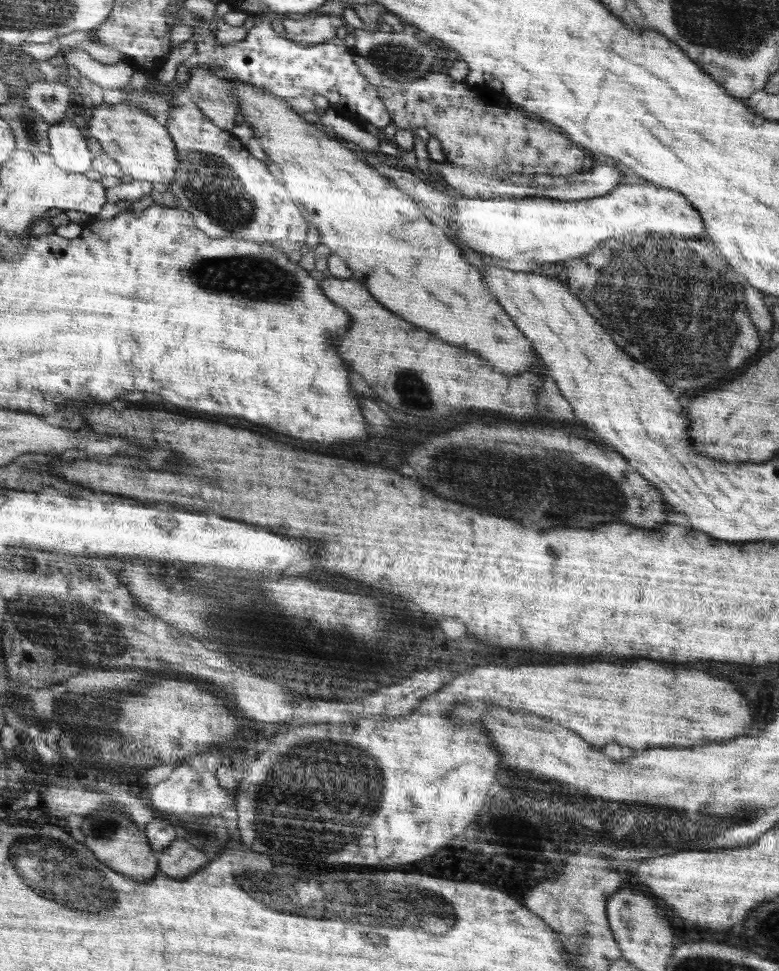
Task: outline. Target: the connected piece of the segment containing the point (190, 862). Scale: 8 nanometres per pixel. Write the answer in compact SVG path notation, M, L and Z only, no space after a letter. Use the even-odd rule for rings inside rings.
M178 835L160 852L158 862L162 874L180 879L193 876L198 869L204 868L208 862L208 855L192 846L187 838Z

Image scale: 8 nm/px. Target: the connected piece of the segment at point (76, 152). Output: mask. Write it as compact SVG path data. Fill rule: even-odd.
M69 114L66 117L66 121L49 126L49 153L57 165L68 173L84 174L92 166L91 150L86 146L83 132L72 124L73 116Z

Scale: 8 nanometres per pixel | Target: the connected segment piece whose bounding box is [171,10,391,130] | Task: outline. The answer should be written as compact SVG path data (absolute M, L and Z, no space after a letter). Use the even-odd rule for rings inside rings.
M180 10L172 15L171 20L175 19L192 26L194 30L190 40L196 42L195 52L199 56L200 65L209 68L211 71L215 69L213 72L219 74L222 79L227 79L228 81L240 80L240 82L246 82L246 84L252 84L256 87L264 87L270 90L269 92L272 95L282 97L285 100L296 98L296 96L312 97L314 94L320 94L320 96L324 96L328 100L330 108L338 111L342 110L342 108L348 108L356 113L356 117L364 124L372 124L380 130L391 124L387 108L378 96L376 88L370 85L360 74L358 67L352 61L353 49L348 48L342 39L334 37L332 40L322 44L302 46L293 40L276 34L270 21L262 21L254 17L256 25L247 31L246 38L242 42L218 44L213 23L205 20L203 16L199 16L199 14L189 10ZM198 20L200 22L203 20L204 23L199 29L197 29L198 24L196 23Z

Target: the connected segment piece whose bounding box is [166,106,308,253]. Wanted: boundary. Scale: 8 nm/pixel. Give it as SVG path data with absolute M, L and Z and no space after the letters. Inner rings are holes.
M179 106L170 114L166 126L173 137L173 141L180 157L176 180L168 183L168 191L174 196L178 204L189 211L196 219L196 225L210 238L232 237L243 241L254 241L278 247L286 253L302 248L306 240L306 221L299 206L284 192L284 186L268 172L264 162L256 159L248 152L243 144L230 131L222 130L214 124L200 109Z

